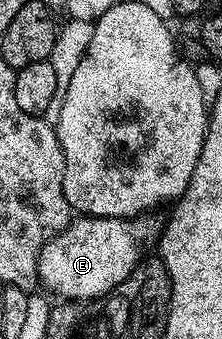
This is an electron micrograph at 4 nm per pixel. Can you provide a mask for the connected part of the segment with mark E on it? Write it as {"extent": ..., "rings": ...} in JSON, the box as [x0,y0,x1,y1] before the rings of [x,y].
{"extent":[38,215,160,300],"rings":[[[140,215],[128,219],[100,218],[99,216],[77,217],[60,234],[45,244],[38,256],[38,276],[41,285],[60,294],[66,300],[95,300],[106,296],[135,269],[146,252],[146,246],[157,239],[160,224],[152,216]]]}

